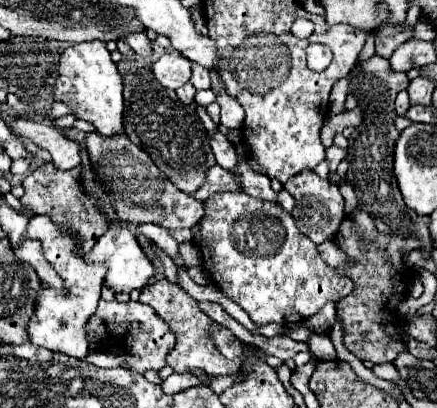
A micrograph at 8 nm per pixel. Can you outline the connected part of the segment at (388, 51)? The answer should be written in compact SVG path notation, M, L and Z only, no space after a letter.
M408 27L408 29L400 31L394 37L378 37L376 39L376 55L384 57L384 59L390 59L390 55L394 53L394 49L412 37L412 31L414 31L414 27Z

